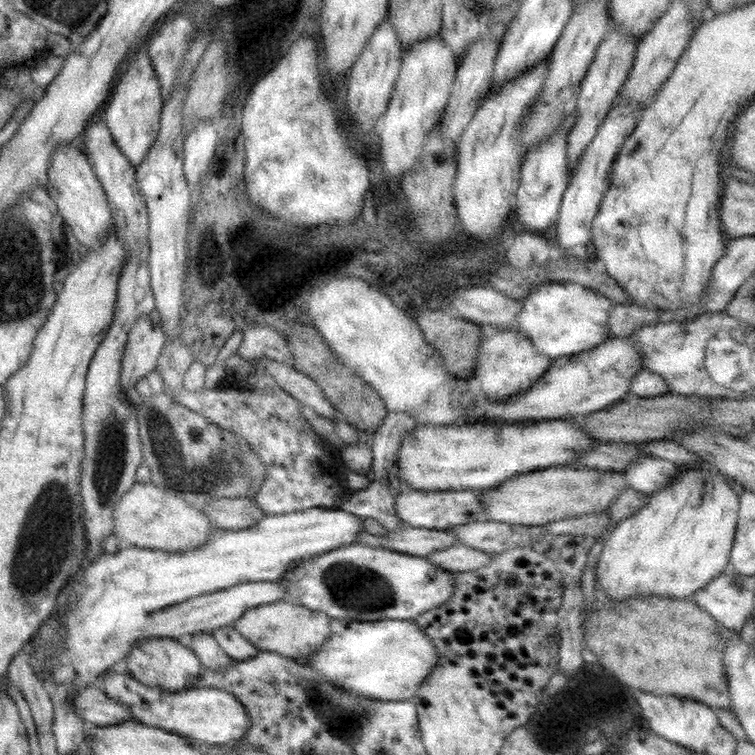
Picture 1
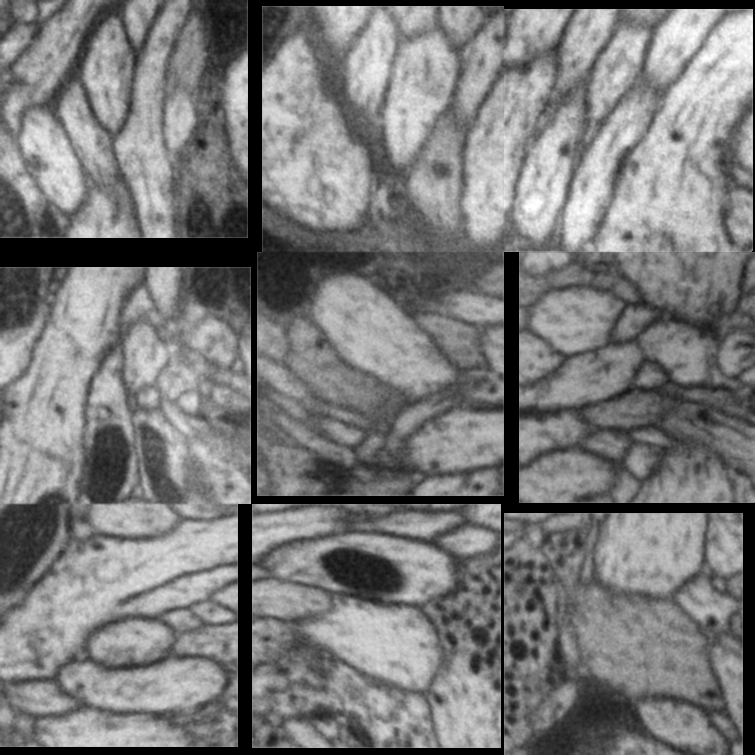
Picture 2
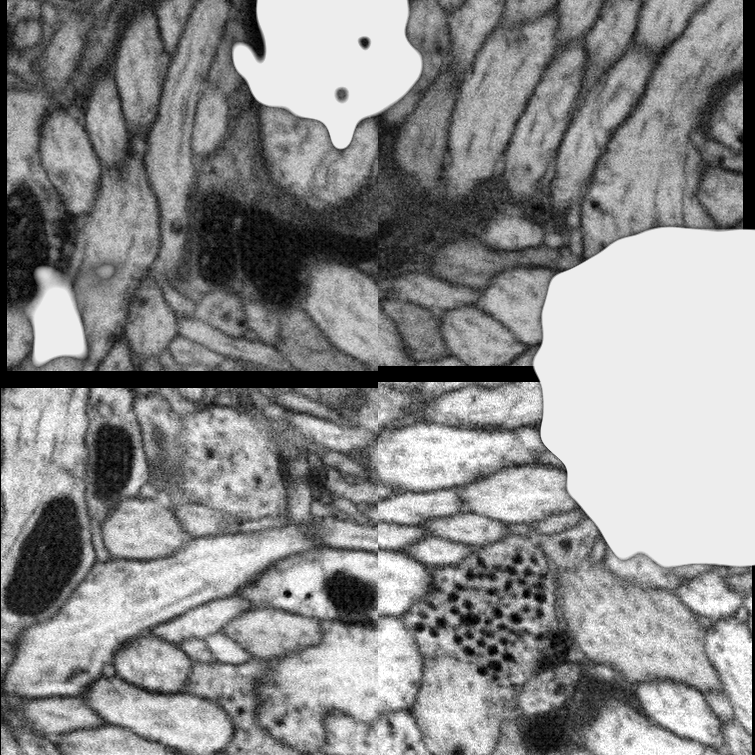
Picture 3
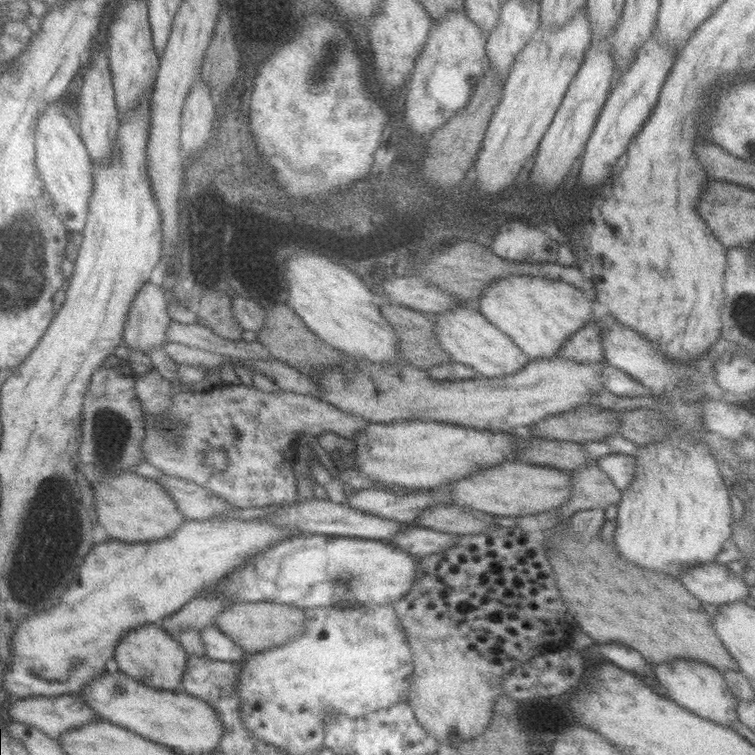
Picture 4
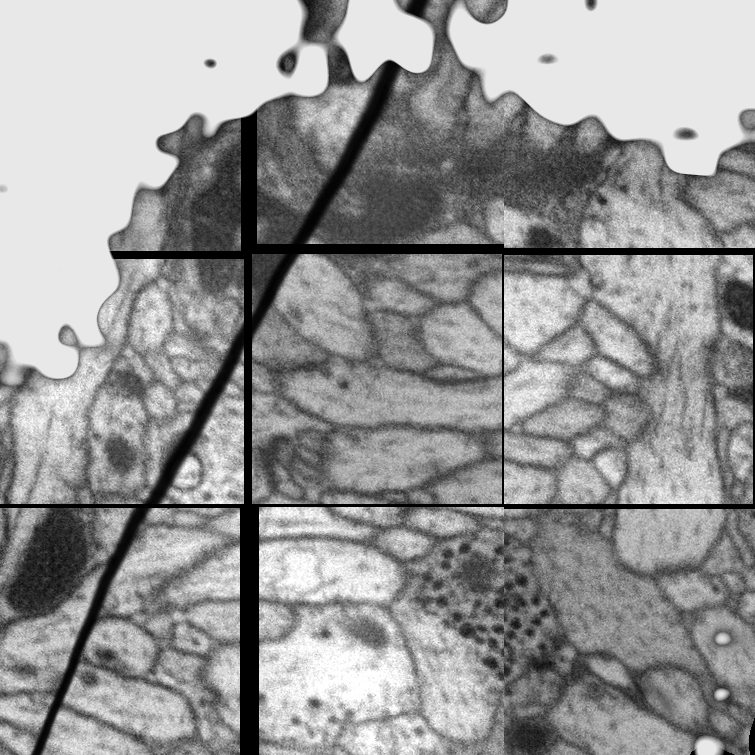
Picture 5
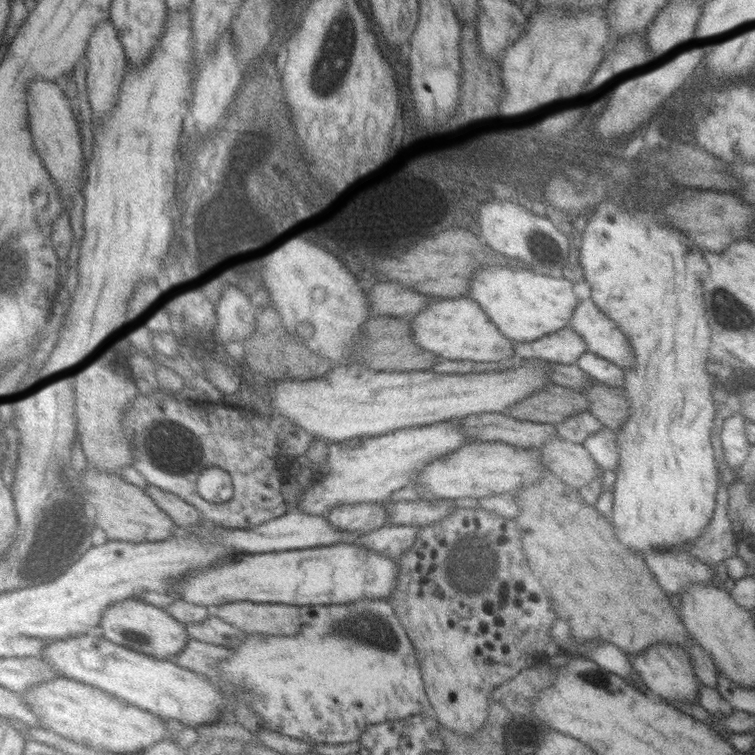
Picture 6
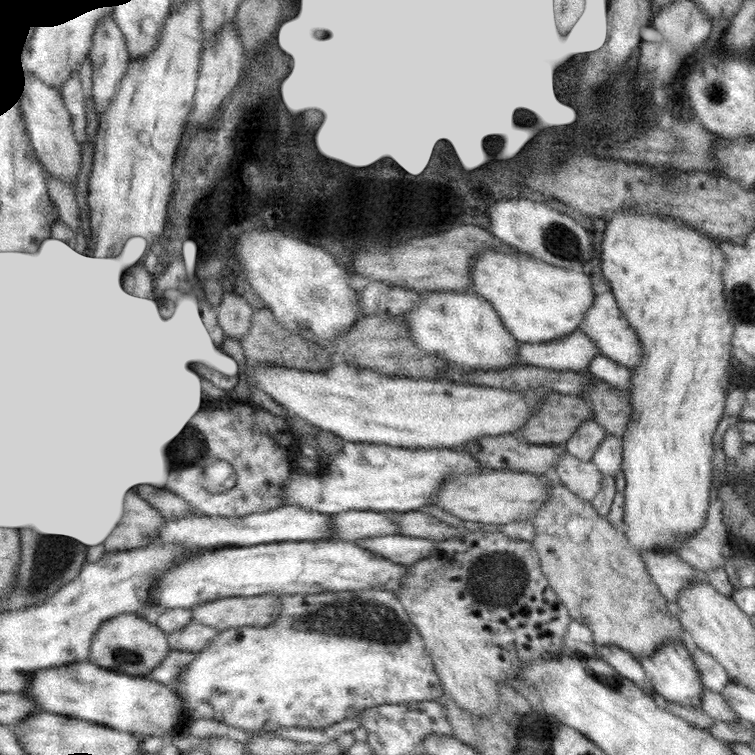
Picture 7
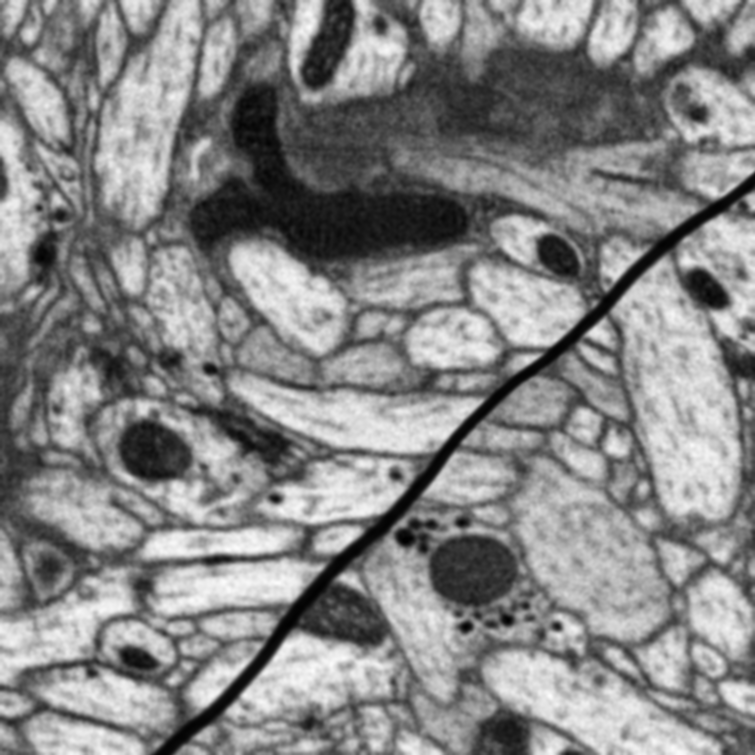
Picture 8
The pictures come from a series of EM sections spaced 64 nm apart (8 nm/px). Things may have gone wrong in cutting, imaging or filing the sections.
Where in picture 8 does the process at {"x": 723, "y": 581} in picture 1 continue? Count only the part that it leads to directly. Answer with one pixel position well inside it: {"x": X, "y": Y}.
{"x": 681, "y": 563}

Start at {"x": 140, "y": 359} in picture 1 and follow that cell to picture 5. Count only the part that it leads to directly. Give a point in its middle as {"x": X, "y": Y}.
{"x": 150, "y": 324}

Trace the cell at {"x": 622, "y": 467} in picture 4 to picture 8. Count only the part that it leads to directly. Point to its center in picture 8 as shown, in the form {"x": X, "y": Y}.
{"x": 617, "y": 446}

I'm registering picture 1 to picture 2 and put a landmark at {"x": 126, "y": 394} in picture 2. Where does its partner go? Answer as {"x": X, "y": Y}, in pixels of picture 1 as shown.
{"x": 127, "y": 377}

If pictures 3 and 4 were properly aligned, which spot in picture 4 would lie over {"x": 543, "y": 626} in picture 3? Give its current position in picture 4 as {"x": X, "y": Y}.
{"x": 548, "y": 612}

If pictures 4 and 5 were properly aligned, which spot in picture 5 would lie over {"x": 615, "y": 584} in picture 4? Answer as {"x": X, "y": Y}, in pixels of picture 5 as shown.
{"x": 605, "y": 593}

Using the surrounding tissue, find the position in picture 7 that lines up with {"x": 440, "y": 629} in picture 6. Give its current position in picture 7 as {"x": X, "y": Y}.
{"x": 458, "y": 627}

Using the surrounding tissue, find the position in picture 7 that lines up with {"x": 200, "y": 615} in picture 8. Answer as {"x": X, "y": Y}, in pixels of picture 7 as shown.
{"x": 192, "y": 605}

